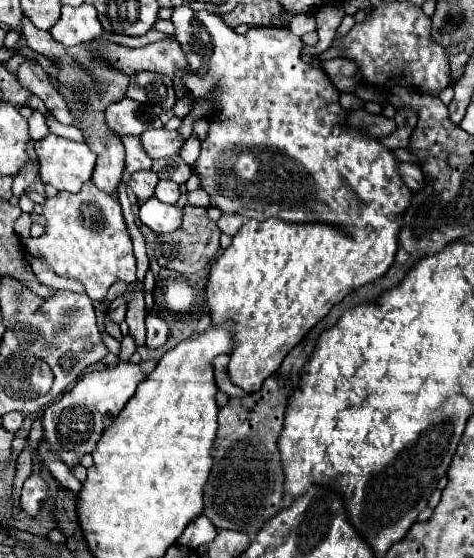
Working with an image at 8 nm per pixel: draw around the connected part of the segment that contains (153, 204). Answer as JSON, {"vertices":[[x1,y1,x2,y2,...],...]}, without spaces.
{"vertices":[[150,197,140,205,140,221,154,233,172,233,182,223,182,207,176,203,164,203,158,197]]}

